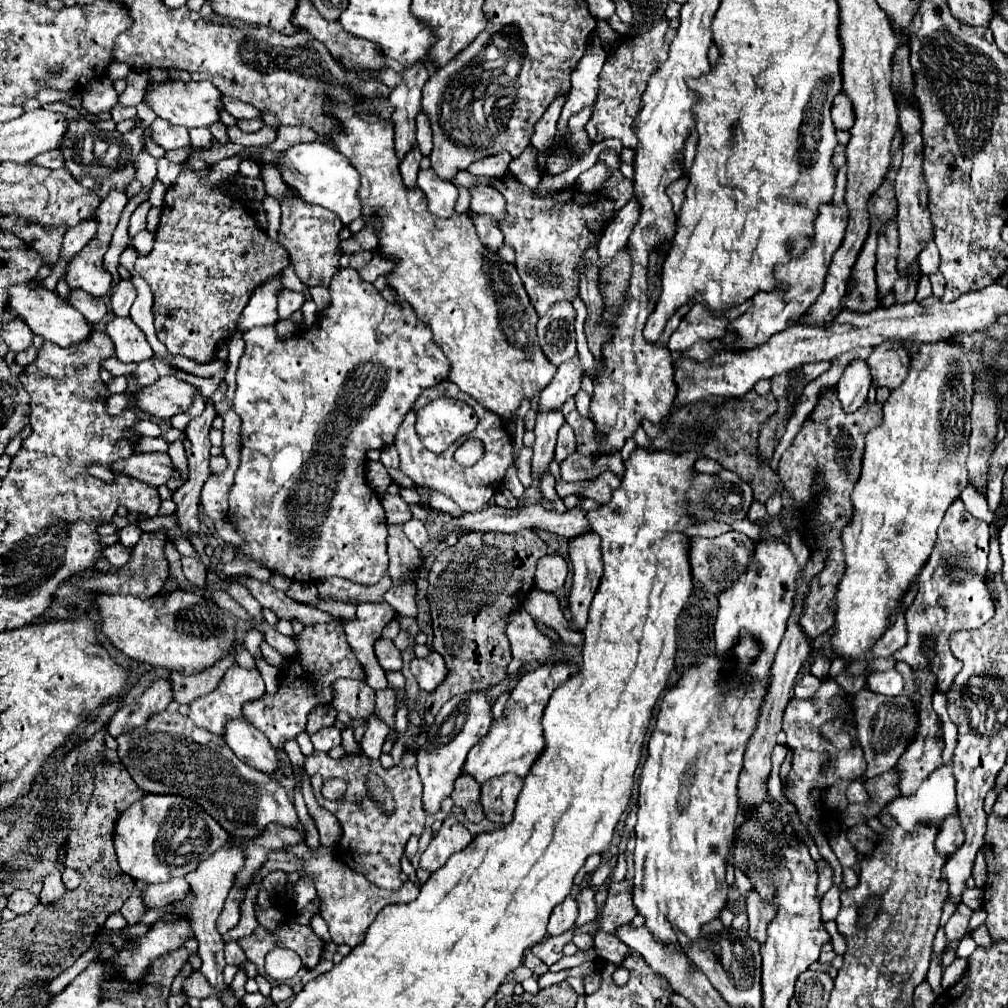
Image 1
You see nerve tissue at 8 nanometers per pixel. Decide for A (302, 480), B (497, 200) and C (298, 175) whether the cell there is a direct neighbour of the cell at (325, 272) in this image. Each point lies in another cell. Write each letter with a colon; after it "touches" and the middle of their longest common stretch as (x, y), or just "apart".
A: touches (332, 278)
B: apart
C: touches (319, 205)

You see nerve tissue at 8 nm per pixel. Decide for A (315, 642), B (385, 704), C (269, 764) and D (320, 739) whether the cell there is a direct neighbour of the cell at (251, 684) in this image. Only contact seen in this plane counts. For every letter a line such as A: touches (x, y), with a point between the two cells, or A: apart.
A: touches (250, 700)
B: apart
C: touches (229, 720)
D: apart

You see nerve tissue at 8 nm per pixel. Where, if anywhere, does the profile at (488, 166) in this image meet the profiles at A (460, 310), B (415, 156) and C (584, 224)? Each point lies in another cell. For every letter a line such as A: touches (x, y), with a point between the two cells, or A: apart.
A: apart
B: apart
C: touches (498, 177)

